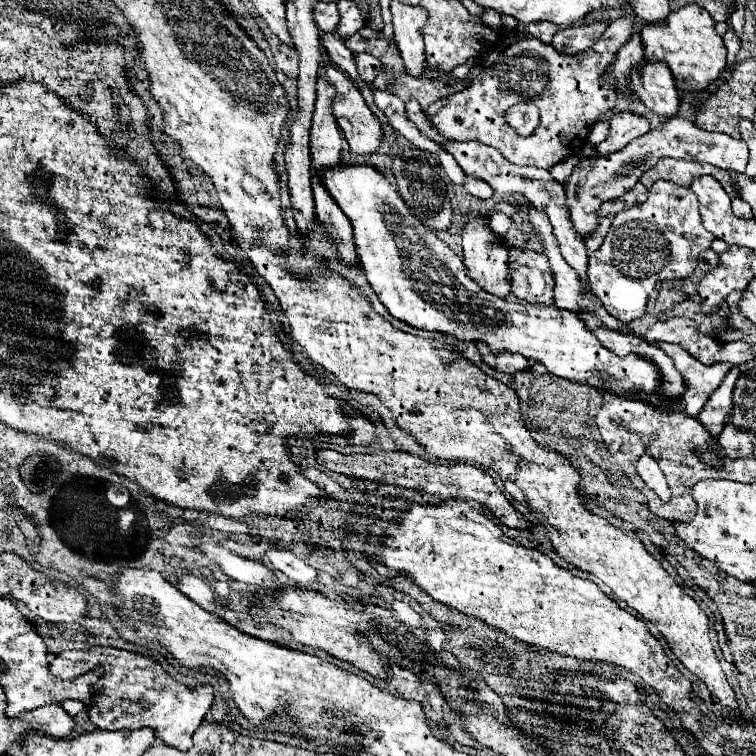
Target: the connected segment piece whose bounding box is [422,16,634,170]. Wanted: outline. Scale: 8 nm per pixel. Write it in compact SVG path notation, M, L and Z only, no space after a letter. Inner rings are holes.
M632 16L614 20L602 38L588 52L580 52L580 56L560 56L550 44L524 38L512 44L500 62L484 68L470 88L444 98L440 106L434 102L422 112L448 140L476 140L494 146L512 164L550 170L554 164L576 156L598 116L610 112L616 104L616 88L604 82L602 76L616 60L620 46L634 34L632 22ZM516 102L532 102L540 108L540 128L530 138L516 136L504 124L504 112Z

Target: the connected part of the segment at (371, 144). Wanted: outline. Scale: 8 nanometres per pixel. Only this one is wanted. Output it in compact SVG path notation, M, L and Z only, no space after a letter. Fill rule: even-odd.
M332 64L326 66L326 80L336 86L336 96L334 96L334 102L332 102L332 114L340 126L340 130L344 132L346 140L348 140L348 146L350 146L350 152L354 156L360 156L360 154L370 154L370 152L376 152L378 146L380 146L380 138L382 138L382 126L378 124L376 116L370 112L370 108L366 106L362 94L358 92L358 88L354 86L354 82L344 76L340 70L336 70Z

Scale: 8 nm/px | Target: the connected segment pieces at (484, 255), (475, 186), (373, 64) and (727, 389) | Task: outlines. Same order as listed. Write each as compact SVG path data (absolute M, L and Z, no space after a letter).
M470 214L470 222L462 232L462 262L466 266L466 274L480 286L484 292L506 298L510 294L510 280L508 280L508 250L498 244L500 236L490 232L488 220L480 214Z
M466 176L464 188L466 188L468 194L472 194L476 198L482 198L482 200L492 198L492 188L488 188L488 184L484 184L482 180L476 180L474 176Z
M360 52L360 54L354 54L354 62L356 62L356 68L358 68L358 74L360 78L366 82L366 84L372 84L372 80L378 76L378 72L382 70L382 62L366 52Z
M734 366L722 380L720 388L708 398L702 412L698 414L698 422L708 430L712 438L720 434L720 428L724 428L724 420L730 418L732 414L732 390L738 376L740 376L740 368Z

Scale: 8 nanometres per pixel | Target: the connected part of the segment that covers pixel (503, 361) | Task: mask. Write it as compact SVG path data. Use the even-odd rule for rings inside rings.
M476 344L478 354L482 356L482 360L492 366L498 372L506 372L506 374L516 374L528 368L528 360L524 360L524 356L492 356L492 352L488 352L488 348L484 348L484 344Z

